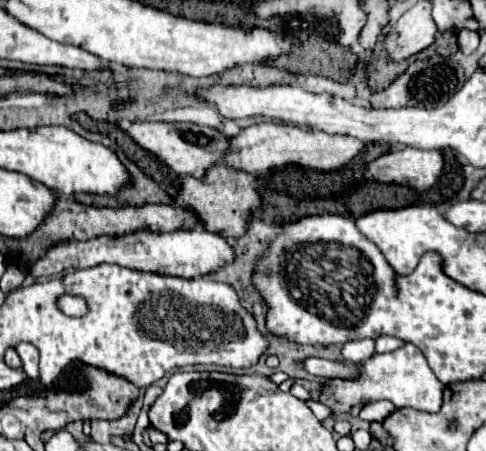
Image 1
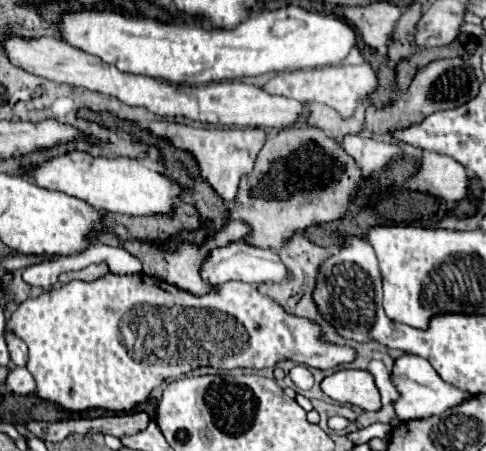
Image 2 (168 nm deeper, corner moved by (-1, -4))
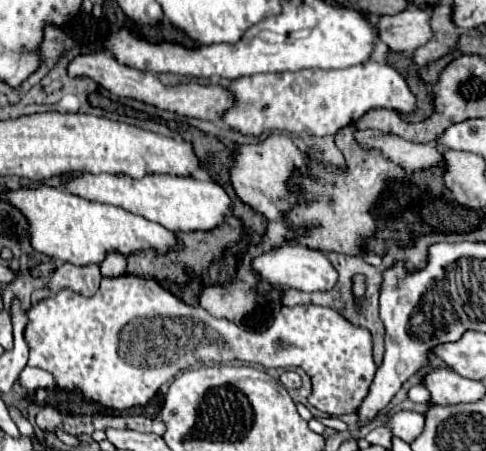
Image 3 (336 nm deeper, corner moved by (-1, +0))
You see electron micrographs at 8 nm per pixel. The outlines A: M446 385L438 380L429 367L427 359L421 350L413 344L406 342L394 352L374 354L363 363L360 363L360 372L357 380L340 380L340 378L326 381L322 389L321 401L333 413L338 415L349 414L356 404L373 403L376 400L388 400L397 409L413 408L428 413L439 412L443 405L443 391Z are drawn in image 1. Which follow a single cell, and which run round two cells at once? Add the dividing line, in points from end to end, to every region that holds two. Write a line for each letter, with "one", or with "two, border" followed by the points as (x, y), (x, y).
A: one

